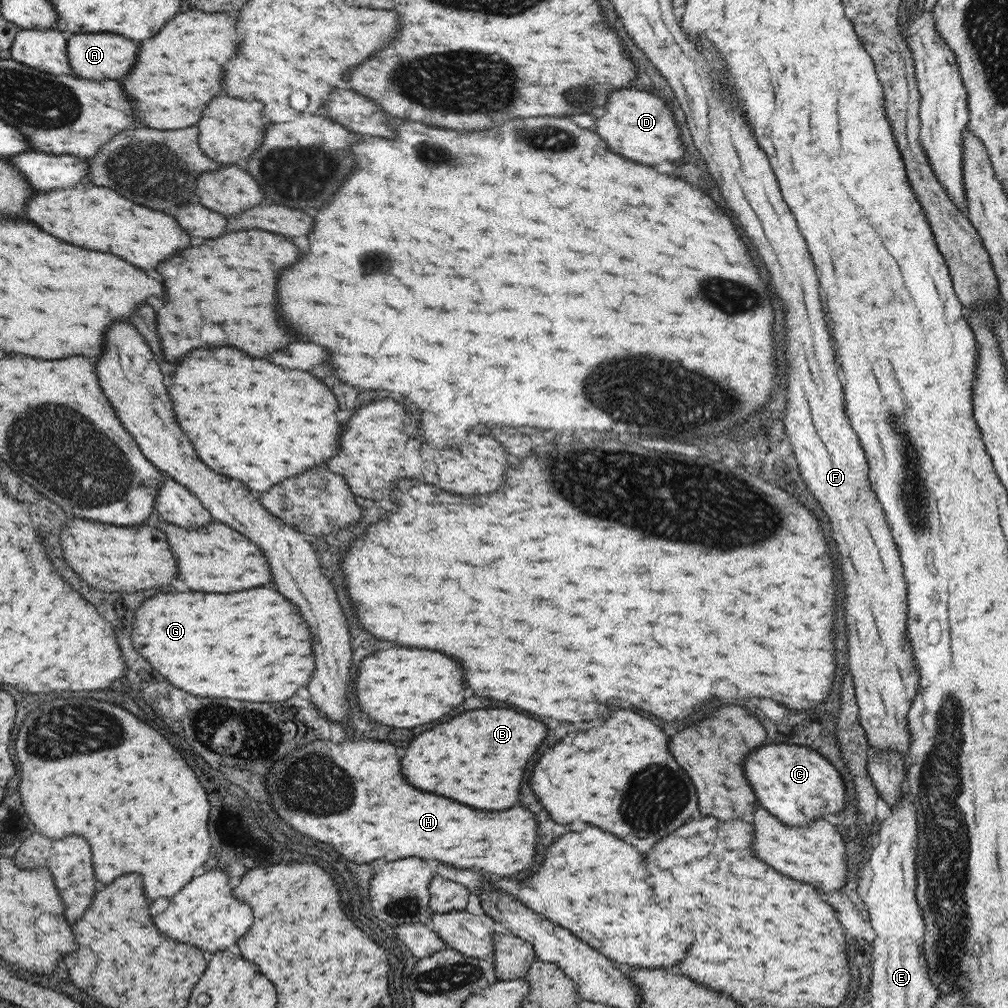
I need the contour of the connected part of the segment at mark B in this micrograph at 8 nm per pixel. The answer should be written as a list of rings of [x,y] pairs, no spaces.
[[[468,710],[452,718],[452,724],[446,722],[416,736],[406,756],[402,756],[402,768],[426,792],[436,790],[440,796],[462,800],[462,804],[470,804],[472,808],[504,810],[518,802],[526,766],[546,740],[546,732],[542,722],[514,710]]]

